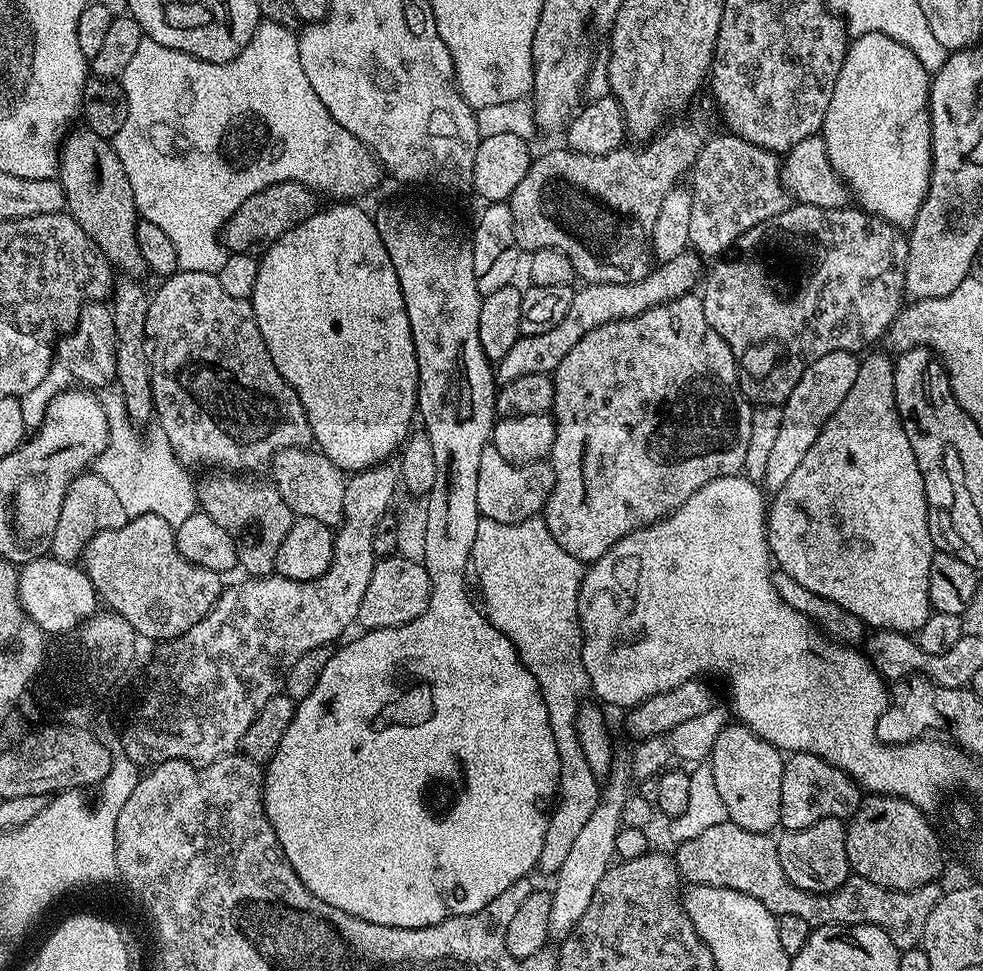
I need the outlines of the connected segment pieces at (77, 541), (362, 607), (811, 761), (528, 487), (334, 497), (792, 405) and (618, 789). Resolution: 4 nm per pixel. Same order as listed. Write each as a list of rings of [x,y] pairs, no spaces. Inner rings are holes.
[[[89,470],[82,476],[76,476],[74,482],[66,490],[66,498],[62,502],[62,514],[58,514],[58,526],[54,529],[54,542],[51,555],[67,564],[76,564],[81,559],[94,534],[107,528],[126,526],[130,519],[121,500],[114,494],[114,489],[95,471]]]
[[[403,554],[377,559],[374,574],[370,574],[370,583],[366,586],[366,595],[358,605],[356,624],[361,629],[402,626],[406,622],[414,622],[414,618],[428,609],[432,583],[427,567],[419,559],[416,560],[407,560]]]
[[[793,752],[785,759],[782,770],[782,814],[780,828],[802,830],[822,822],[822,818],[838,818],[847,821],[858,810],[862,789],[852,777],[838,766],[830,766],[822,758],[805,752]]]
[[[490,446],[486,447],[482,450],[482,458],[478,462],[478,510],[481,517],[503,524],[520,524],[523,520],[539,517],[554,490],[555,481],[556,475],[551,463],[543,460],[533,464],[506,462],[506,458],[502,458],[502,454],[498,454],[498,450],[494,450]]]
[[[308,446],[287,448],[272,455],[271,468],[271,483],[278,490],[278,494],[282,494],[282,502],[290,506],[293,517],[318,518],[318,522],[329,526],[339,525],[343,520],[342,500],[346,495],[346,476],[338,466],[334,466],[334,462],[330,462],[330,458]]]
[[[831,352],[822,358],[813,360],[798,386],[789,394],[782,407],[782,426],[778,430],[774,447],[770,450],[770,459],[766,461],[766,474],[762,484],[769,493],[775,494],[786,484],[786,478],[794,474],[794,469],[798,467],[798,462],[806,458],[806,450],[814,446],[818,434],[826,426],[826,422],[842,406],[846,394],[850,394],[850,386],[858,378],[858,370],[861,361],[855,352]],[[857,359],[857,360],[856,360]],[[768,488],[769,489],[768,489]]]
[[[616,762],[612,765],[600,793],[600,800],[590,814],[589,821],[582,826],[581,833],[573,843],[569,857],[563,862],[554,880],[556,886],[551,891],[551,910],[550,910],[550,932],[551,937],[563,938],[575,928],[582,914],[586,912],[586,907],[593,898],[594,890],[602,880],[605,870],[611,867],[616,853],[617,834],[622,827],[622,806],[626,798],[630,795],[630,768],[627,763]]]

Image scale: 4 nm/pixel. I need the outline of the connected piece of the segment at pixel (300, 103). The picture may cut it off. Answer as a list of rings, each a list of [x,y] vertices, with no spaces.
[[[264,20],[242,54],[225,64],[211,64],[144,38],[126,66],[122,77],[126,96],[168,96],[168,108],[148,108],[148,118],[170,118],[200,150],[212,148],[212,160],[196,160],[196,156],[192,156],[192,160],[122,162],[122,170],[126,170],[126,178],[130,178],[130,190],[134,190],[137,213],[166,230],[170,242],[174,242],[174,254],[178,254],[181,272],[215,274],[220,271],[226,255],[222,243],[224,223],[250,194],[258,194],[258,190],[266,190],[266,186],[298,182],[321,197],[333,196],[331,199],[336,202],[352,202],[357,199],[355,196],[370,191],[382,177],[380,161],[371,150],[354,138],[350,130],[340,126],[330,110],[322,106],[318,94],[314,94],[314,86],[306,79],[298,58],[296,37],[293,29]]]

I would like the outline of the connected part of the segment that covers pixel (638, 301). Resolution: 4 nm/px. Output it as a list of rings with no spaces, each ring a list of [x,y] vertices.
[[[685,250],[682,254],[678,254],[678,258],[670,258],[669,260],[657,263],[652,271],[646,274],[646,278],[642,278],[638,282],[585,283],[583,286],[580,286],[584,288],[577,287],[572,293],[570,310],[566,310],[566,314],[563,316],[562,322],[558,322],[558,326],[545,330],[543,334],[520,336],[518,342],[514,342],[513,348],[506,353],[506,358],[502,358],[495,365],[494,375],[497,381],[500,384],[506,384],[514,378],[522,378],[522,374],[555,373],[557,366],[562,362],[562,358],[566,358],[566,354],[570,354],[570,350],[574,346],[578,346],[578,342],[582,342],[582,338],[586,338],[586,334],[590,334],[590,330],[598,330],[598,326],[602,326],[603,324],[632,318],[638,314],[642,314],[646,310],[650,310],[654,306],[689,295],[695,289],[692,287],[696,283],[696,287],[701,283],[702,268],[700,272],[700,262],[702,262],[701,257],[695,251]]]

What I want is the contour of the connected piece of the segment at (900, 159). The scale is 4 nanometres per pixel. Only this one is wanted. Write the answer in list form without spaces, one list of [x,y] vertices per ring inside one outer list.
[[[881,32],[862,34],[849,43],[848,53],[842,62],[842,70],[838,70],[838,82],[834,82],[834,98],[830,98],[830,110],[826,110],[824,119],[822,135],[826,152],[840,179],[847,183],[848,191],[854,197],[855,203],[864,211],[872,212],[875,216],[880,216],[886,222],[902,229],[907,229],[916,221],[916,215],[926,198],[932,177],[932,114],[928,107],[929,95],[930,74],[905,44]]]

